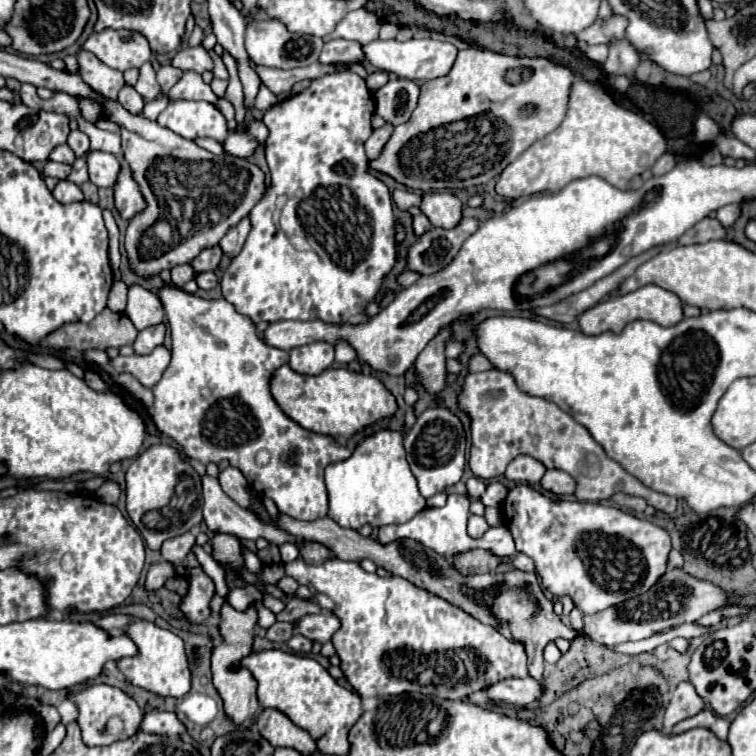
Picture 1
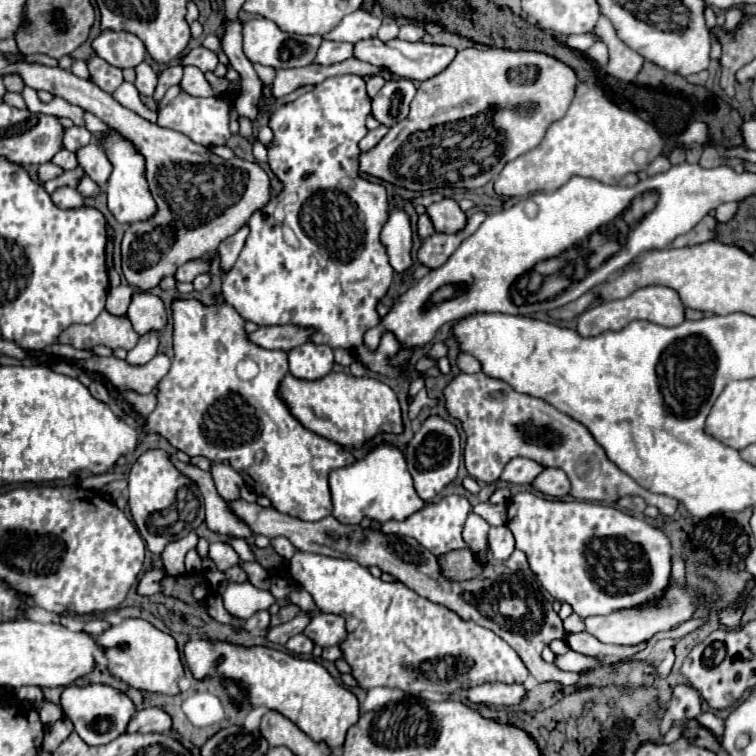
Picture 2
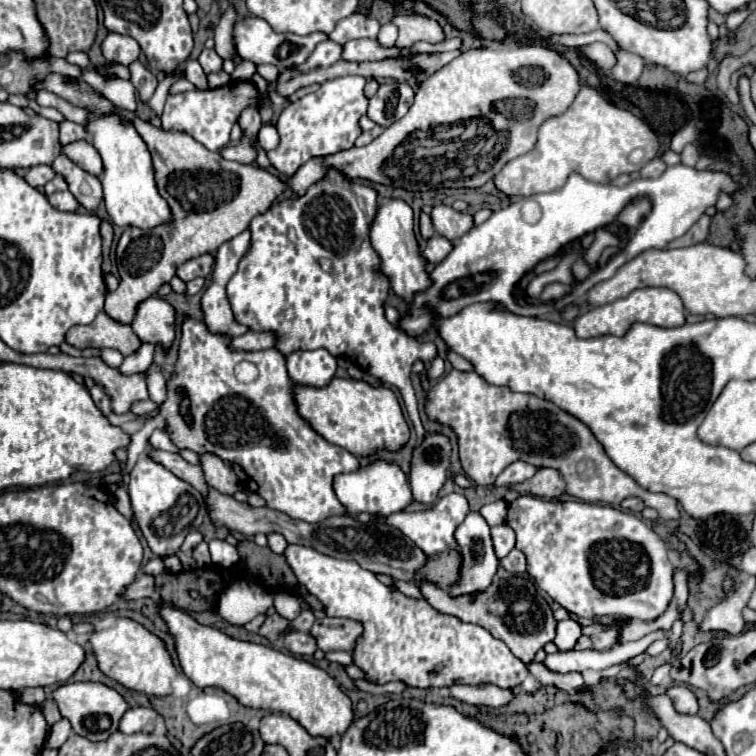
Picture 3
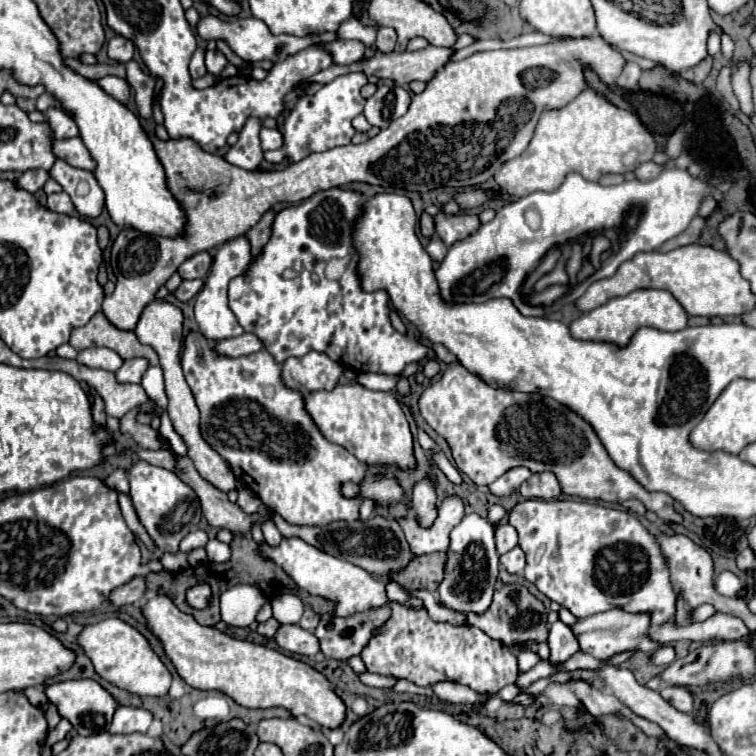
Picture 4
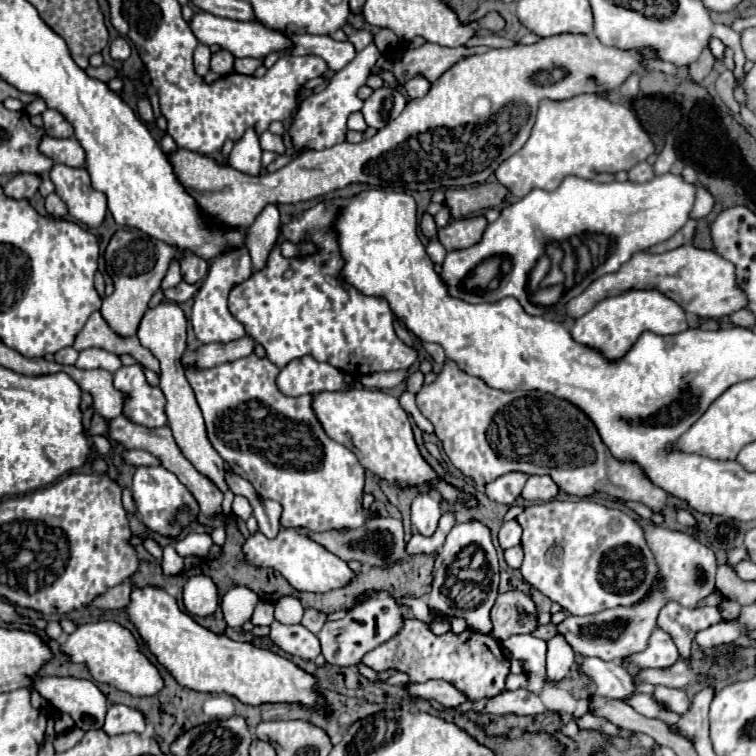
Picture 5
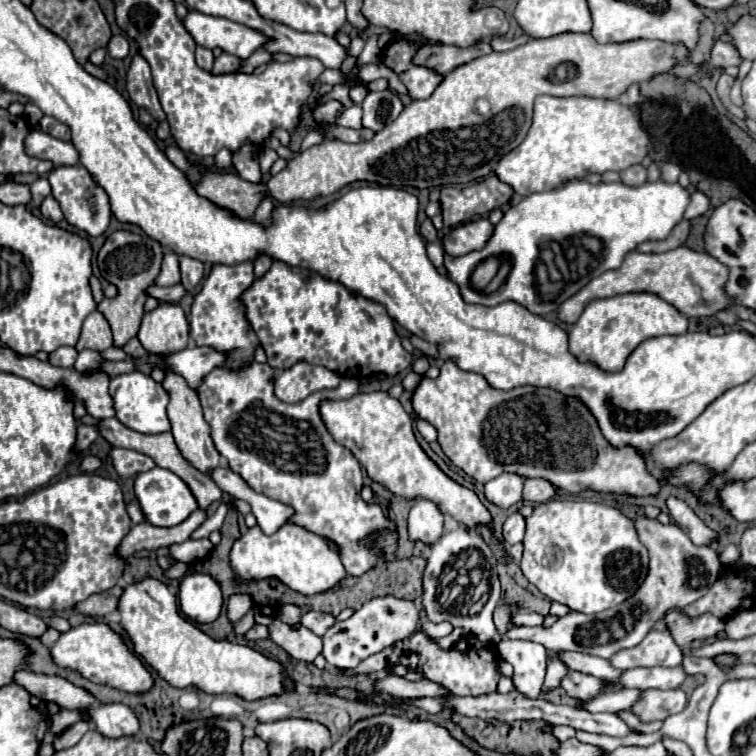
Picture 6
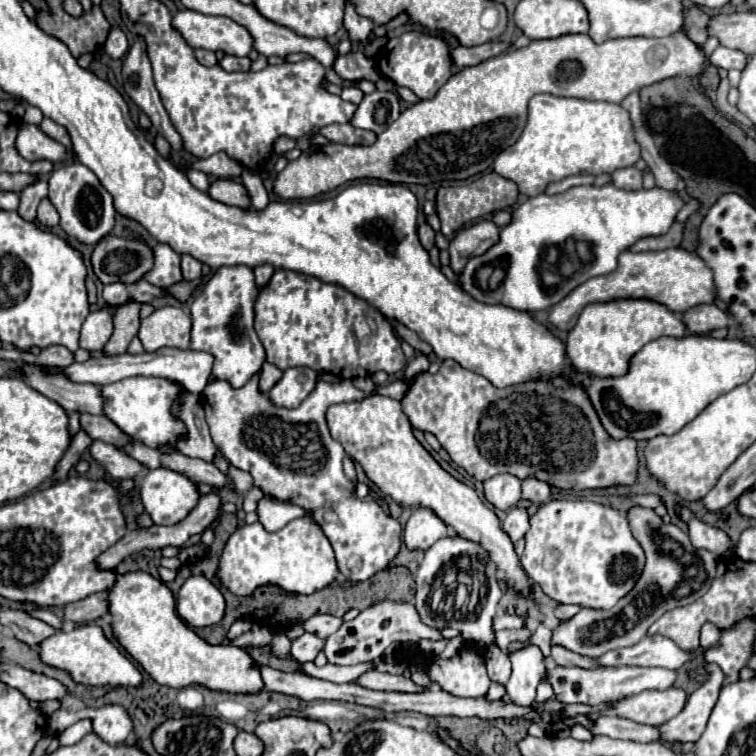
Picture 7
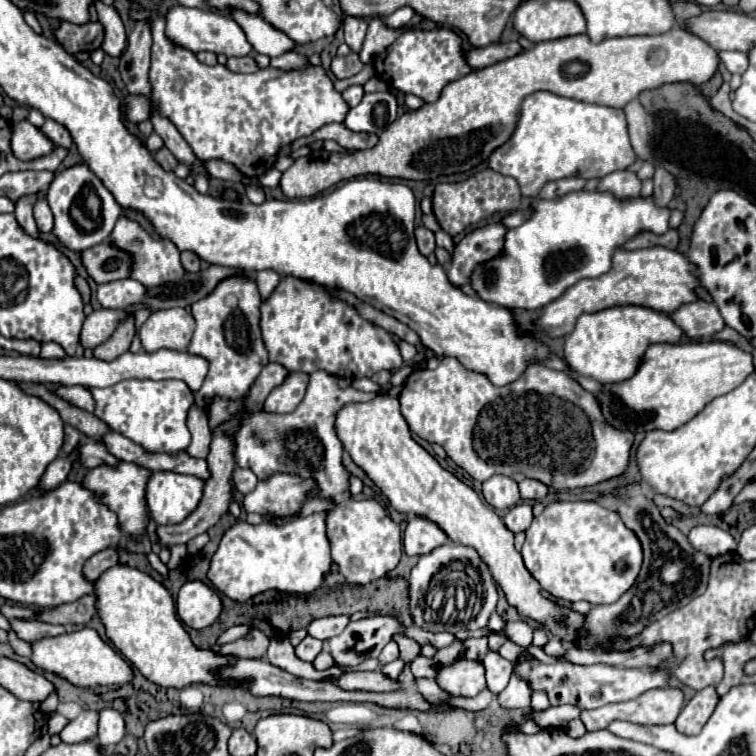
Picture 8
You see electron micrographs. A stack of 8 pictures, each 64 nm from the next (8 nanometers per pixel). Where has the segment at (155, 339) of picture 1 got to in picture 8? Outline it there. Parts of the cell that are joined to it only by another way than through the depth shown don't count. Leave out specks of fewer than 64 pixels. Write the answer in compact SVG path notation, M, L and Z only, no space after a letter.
M124 380L108 388L92 388L96 400L96 416L114 432L142 444L150 452L182 452L190 444L186 428L186 412L194 402L194 394L180 380Z

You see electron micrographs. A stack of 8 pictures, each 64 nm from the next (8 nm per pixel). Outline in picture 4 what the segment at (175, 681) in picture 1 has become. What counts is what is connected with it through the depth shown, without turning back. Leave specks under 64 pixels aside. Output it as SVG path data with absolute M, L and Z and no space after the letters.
M108 618L100 624L86 626L82 634L78 636L78 644L86 650L90 656L94 670L108 682L116 684L118 688L124 688L138 696L164 696L170 690L172 674L162 662L162 658L152 650L148 638L144 638L142 632L138 632L134 626L120 618Z

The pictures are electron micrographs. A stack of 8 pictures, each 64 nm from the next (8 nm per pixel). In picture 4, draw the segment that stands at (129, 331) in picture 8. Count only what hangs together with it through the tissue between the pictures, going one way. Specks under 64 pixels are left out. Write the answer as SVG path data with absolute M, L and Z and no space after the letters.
M600 36L564 38L554 44L530 46L530 48L474 52L464 60L448 62L448 66L442 66L442 70L436 72L436 78L432 78L432 82L428 82L426 88L412 98L408 112L402 118L394 120L388 128L380 130L378 136L358 146L348 144L328 152L310 154L308 158L290 164L278 172L244 170L240 166L226 162L222 156L200 150L200 146L196 146L196 142L192 142L190 138L160 140L158 136L148 136L166 172L166 186L186 216L184 230L174 238L144 234L134 228L122 230L112 246L116 290L104 298L102 312L116 328L134 330L144 306L154 300L158 288L166 284L166 280L178 270L178 266L184 260L204 250L210 252L216 246L246 234L278 202L302 202L318 190L326 190L332 186L346 186L350 182L368 182L384 188L400 188L414 192L426 192L440 186L448 188L480 186L488 178L492 178L504 162L520 156L528 148L536 122L540 120L540 114L544 110L560 110L568 102L572 102L584 88L588 88L584 82L584 66L590 66L600 76L602 82L612 84L620 74L624 62L626 62L624 56L614 48L610 48Z

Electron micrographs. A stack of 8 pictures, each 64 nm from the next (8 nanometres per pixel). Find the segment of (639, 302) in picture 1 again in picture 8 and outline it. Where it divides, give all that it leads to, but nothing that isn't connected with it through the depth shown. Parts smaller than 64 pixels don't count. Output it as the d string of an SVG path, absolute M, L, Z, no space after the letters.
M634 304L612 306L600 312L582 314L578 318L574 332L566 336L564 358L582 376L590 376L602 384L622 382L636 372L642 354L650 344L678 342L682 334L684 332L664 312L652 310L648 306L634 306Z

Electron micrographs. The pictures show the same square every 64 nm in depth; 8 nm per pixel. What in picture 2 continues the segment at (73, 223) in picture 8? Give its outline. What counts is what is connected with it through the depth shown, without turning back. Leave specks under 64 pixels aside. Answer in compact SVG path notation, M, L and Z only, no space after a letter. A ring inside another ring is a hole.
M60 148L60 152L54 154L52 162L58 164L60 168L64 168L64 170L72 170L72 168L78 164L78 162L76 162L76 154L70 152L70 150L64 150L64 148ZM84 176L82 182L78 184L78 190L82 196L96 196L100 192L100 186L96 186L88 176Z

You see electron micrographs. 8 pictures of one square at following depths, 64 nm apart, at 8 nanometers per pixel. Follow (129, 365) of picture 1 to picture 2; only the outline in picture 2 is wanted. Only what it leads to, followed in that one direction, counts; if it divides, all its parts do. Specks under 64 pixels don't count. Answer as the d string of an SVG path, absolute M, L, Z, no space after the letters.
M156 354L144 366L128 366L126 360L120 358L94 358L94 360L78 360L76 366L84 366L86 370L98 372L116 388L130 388L140 394L148 394L156 388L160 378L170 370L170 358L166 354Z

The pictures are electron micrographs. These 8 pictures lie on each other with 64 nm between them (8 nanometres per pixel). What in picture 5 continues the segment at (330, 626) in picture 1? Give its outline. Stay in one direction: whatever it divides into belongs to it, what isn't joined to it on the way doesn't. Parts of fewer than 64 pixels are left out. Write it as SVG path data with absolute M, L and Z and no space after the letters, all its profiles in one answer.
M380 594L380 598L370 598L364 604L350 610L342 620L326 622L318 632L318 640L322 644L322 654L328 664L336 666L354 666L362 660L366 652L380 646L388 638L392 638L402 628L402 618L408 614L408 608L396 604L390 594Z

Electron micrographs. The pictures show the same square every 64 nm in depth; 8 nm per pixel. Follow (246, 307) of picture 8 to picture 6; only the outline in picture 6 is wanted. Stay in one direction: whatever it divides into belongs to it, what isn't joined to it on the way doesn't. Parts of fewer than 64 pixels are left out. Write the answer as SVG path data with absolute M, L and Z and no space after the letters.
M238 262L236 266L212 266L206 276L202 290L196 294L190 312L190 336L198 346L212 346L220 352L226 352L226 366L240 368L254 358L254 344L258 344L256 334L252 332L248 320L244 318L244 308L238 302L242 290L246 290L254 280L252 262Z

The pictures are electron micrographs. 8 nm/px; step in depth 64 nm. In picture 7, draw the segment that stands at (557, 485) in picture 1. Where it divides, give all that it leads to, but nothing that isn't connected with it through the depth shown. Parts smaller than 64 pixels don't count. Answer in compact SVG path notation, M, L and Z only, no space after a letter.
M536 478L522 480L522 498L530 500L534 504L544 504L550 500L550 486Z

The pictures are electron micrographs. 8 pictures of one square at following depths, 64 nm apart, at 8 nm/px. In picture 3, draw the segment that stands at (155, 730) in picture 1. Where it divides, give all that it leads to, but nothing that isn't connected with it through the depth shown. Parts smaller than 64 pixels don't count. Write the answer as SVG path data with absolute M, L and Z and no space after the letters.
M130 708L124 718L120 720L120 732L124 734L136 734L136 732L152 732L156 728L156 724L164 724L164 718L160 718L160 714L156 714L156 710L152 708Z

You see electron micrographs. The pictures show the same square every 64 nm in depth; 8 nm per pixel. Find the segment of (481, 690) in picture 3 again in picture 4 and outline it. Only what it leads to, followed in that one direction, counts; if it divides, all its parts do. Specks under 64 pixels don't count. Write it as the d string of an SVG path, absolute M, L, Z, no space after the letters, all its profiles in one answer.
M438 682L432 686L436 696L450 704L486 704L492 694L476 694L476 690L468 690L468 686L460 686L456 682Z

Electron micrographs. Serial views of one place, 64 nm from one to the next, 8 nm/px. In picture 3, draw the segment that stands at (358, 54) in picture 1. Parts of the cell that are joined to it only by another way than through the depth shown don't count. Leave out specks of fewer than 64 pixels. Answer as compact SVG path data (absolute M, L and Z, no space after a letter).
M324 40L316 46L312 56L298 68L300 70L314 70L318 66L326 68L326 66L332 66L334 62L338 62L338 60L340 60L340 44L332 42L332 40Z

